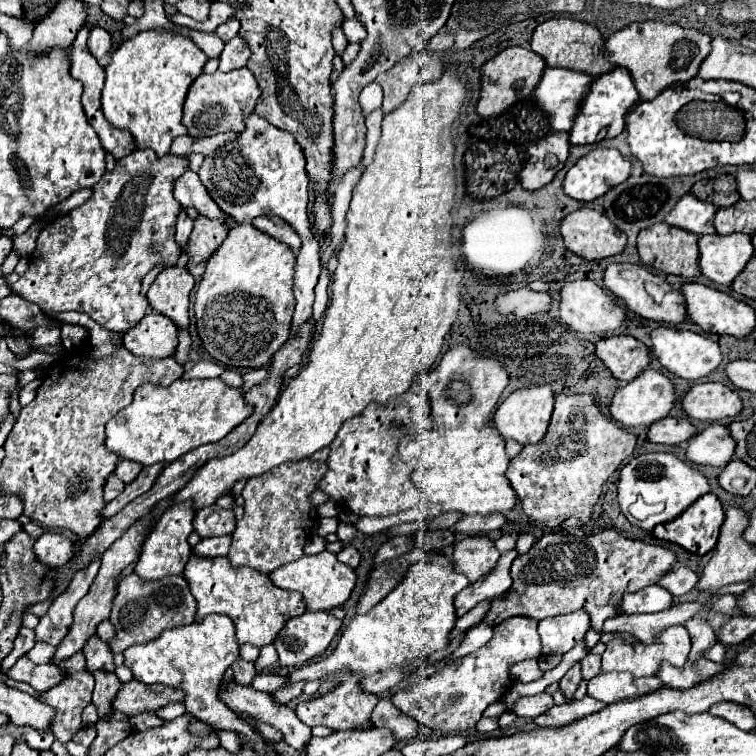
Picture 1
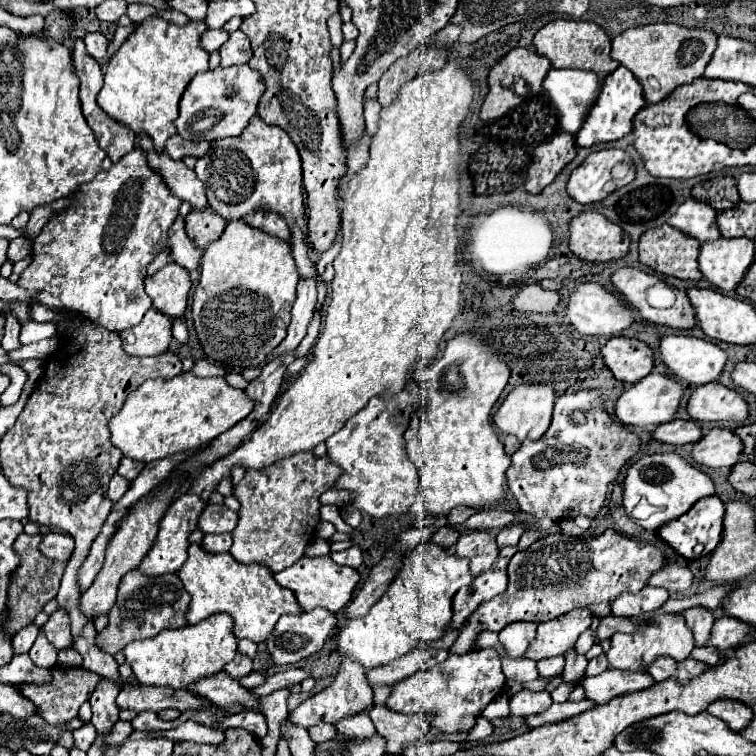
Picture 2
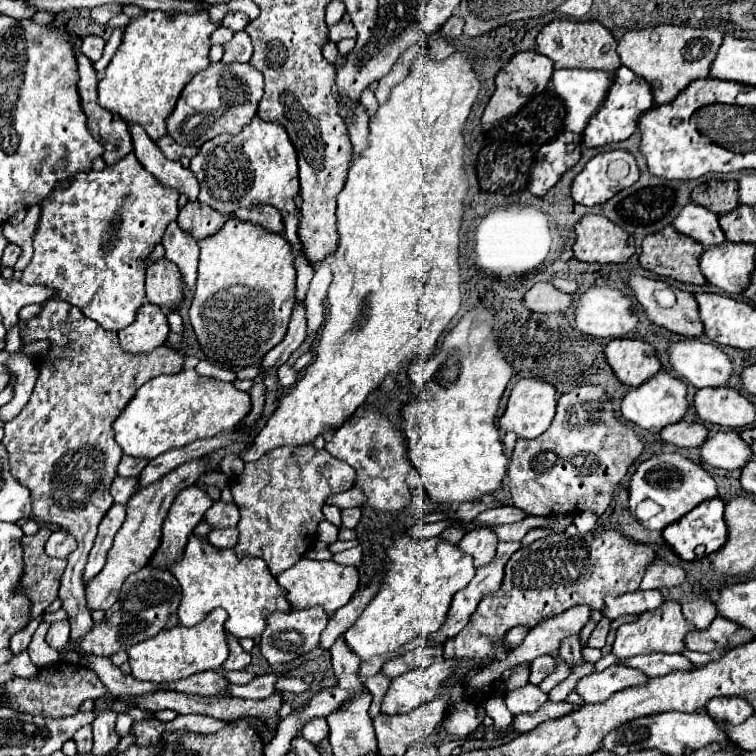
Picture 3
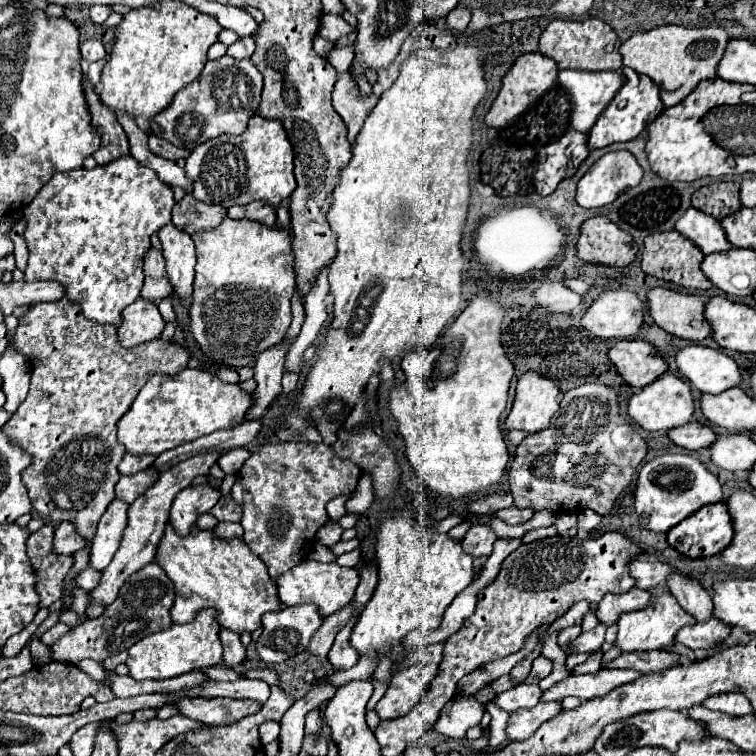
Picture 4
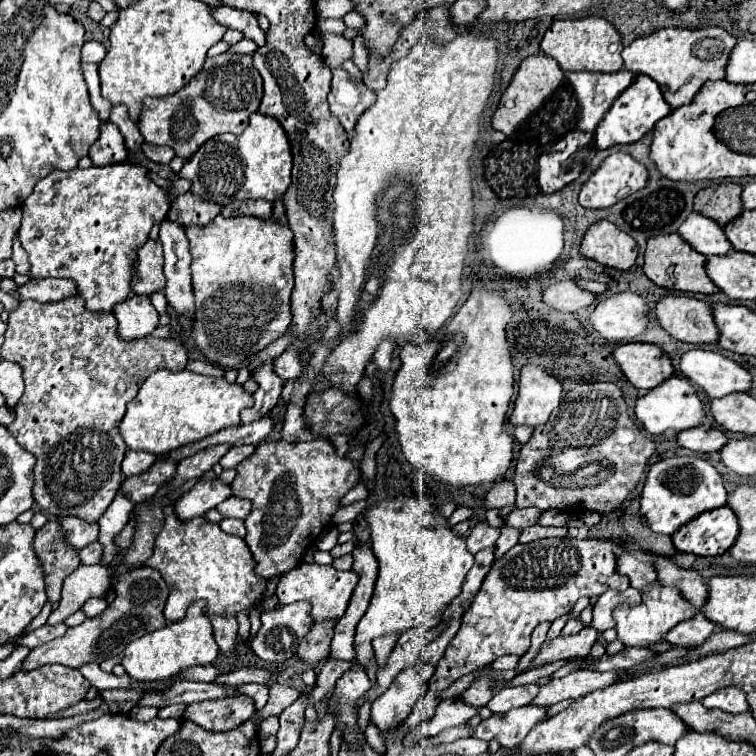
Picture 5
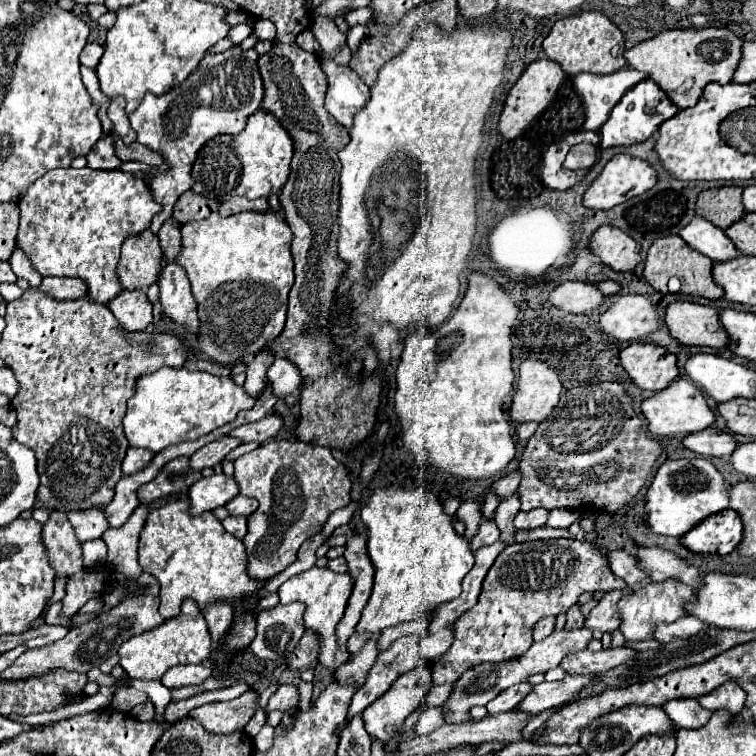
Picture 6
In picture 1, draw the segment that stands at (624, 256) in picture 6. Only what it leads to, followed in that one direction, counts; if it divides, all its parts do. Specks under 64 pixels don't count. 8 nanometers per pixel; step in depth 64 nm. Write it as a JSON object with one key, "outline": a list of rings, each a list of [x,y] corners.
{"outline":[[[582,208],[568,214],[560,224],[566,248],[586,260],[616,256],[626,248],[626,234],[620,232],[604,214]]]}

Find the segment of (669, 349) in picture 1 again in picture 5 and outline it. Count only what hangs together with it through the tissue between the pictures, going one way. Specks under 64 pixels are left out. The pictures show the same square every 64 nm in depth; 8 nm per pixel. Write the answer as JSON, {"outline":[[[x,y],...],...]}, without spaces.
{"outline":[[[694,348],[682,354],[680,370],[710,398],[722,398],[732,392],[748,392],[752,388],[748,370],[718,352]]]}

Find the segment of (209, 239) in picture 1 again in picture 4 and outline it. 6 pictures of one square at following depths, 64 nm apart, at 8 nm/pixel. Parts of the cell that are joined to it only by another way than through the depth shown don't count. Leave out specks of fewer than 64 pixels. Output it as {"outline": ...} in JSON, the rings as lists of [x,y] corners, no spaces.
{"outline":[[[186,194],[180,202],[176,202],[176,208],[172,208],[172,224],[186,230],[188,234],[196,230],[212,230],[222,222],[224,216],[224,208],[198,202],[192,194]]]}

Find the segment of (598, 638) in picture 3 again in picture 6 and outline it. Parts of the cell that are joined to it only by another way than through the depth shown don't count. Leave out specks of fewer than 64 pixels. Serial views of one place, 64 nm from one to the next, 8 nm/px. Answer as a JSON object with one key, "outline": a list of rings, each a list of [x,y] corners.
{"outline":[[[588,628],[558,630],[558,632],[552,632],[550,636],[546,636],[540,642],[532,642],[532,646],[528,648],[528,652],[524,652],[524,656],[512,658],[508,662],[500,662],[500,664],[478,664],[478,666],[468,668],[468,672],[464,672],[464,676],[460,676],[454,682],[450,698],[442,704],[442,712],[444,712],[446,724],[466,722],[470,718],[470,708],[474,708],[474,706],[486,706],[492,698],[496,698],[498,692],[510,688],[512,684],[520,684],[520,682],[524,682],[532,674],[544,674],[546,670],[556,668],[560,664],[560,660],[568,652],[584,650],[590,638],[592,638],[592,630],[588,630]]]}

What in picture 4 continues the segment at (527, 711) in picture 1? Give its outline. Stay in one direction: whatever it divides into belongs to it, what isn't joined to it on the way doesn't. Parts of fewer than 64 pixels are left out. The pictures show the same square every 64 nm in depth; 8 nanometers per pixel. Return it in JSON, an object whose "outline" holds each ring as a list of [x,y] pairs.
{"outline":[[[518,684],[506,692],[496,694],[492,702],[506,712],[514,712],[520,708],[536,706],[540,702],[540,696],[542,696],[542,690],[538,688],[538,684]]]}

